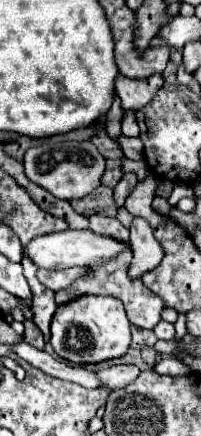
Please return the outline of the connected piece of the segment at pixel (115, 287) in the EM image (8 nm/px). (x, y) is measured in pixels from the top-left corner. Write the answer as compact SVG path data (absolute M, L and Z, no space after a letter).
M125 249L125 253L117 255L113 261L107 261L107 263L101 263L101 265L91 265L87 275L81 277L81 281L73 281L73 285L69 285L69 289L61 289L57 291L55 295L55 301L57 301L57 307L59 305L65 305L69 301L75 301L77 297L83 297L83 295L111 295L115 299L119 299L123 305L125 305L125 311L127 311L127 319L141 327L141 329L153 329L159 321L161 321L161 309L163 309L163 301L153 295L145 285L143 281L131 281L127 277L127 267L131 263L131 249Z

